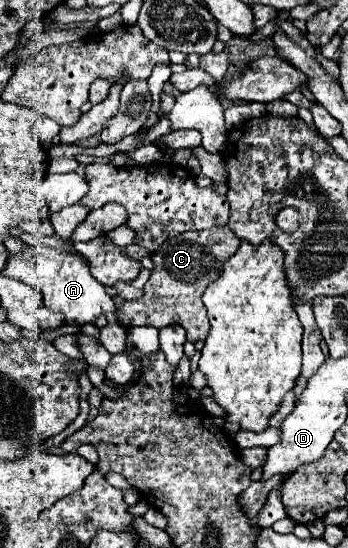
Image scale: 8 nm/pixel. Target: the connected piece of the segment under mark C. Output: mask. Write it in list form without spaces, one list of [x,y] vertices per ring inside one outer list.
[[[212,227],[204,231],[186,231],[168,239],[160,251],[152,255],[154,269],[148,283],[144,285],[142,297],[134,301],[124,301],[116,313],[116,319],[124,327],[152,325],[156,329],[180,323],[186,329],[186,339],[196,343],[204,341],[210,331],[210,321],[206,307],[202,303],[202,293],[208,283],[220,277],[224,261],[228,261],[240,247],[240,239],[228,227]]]

